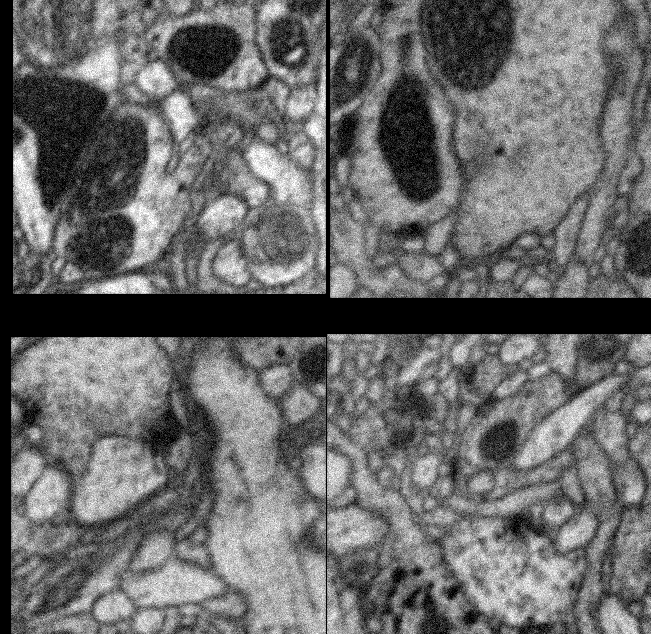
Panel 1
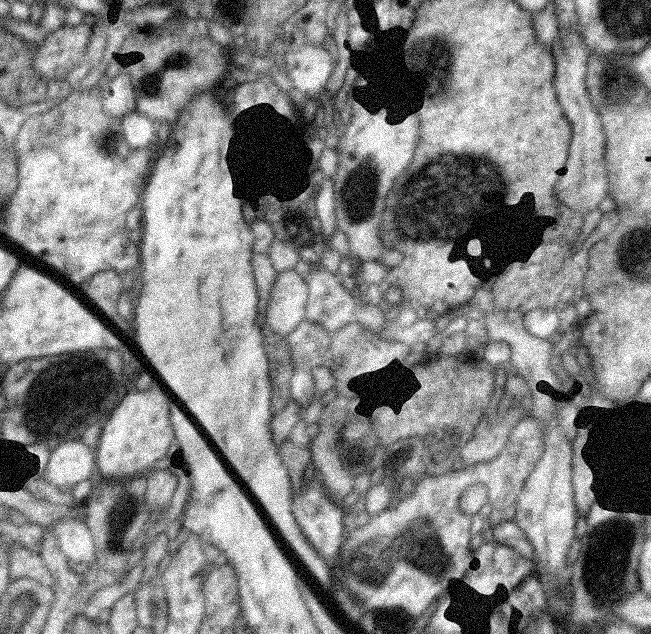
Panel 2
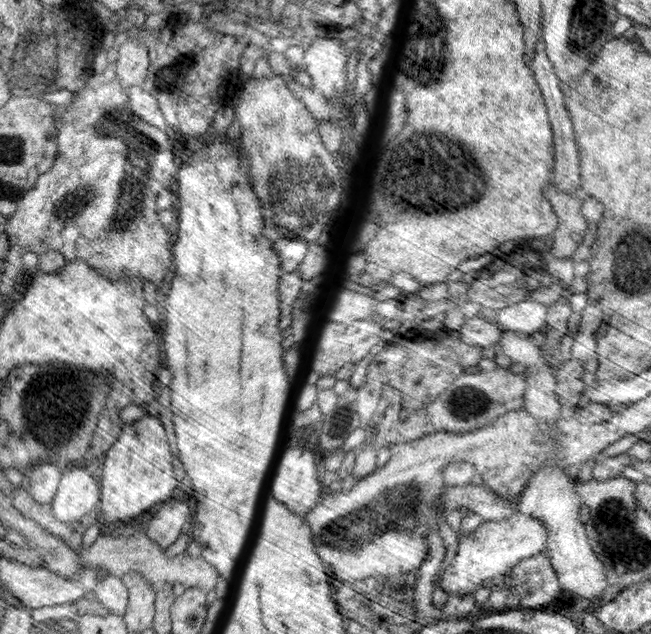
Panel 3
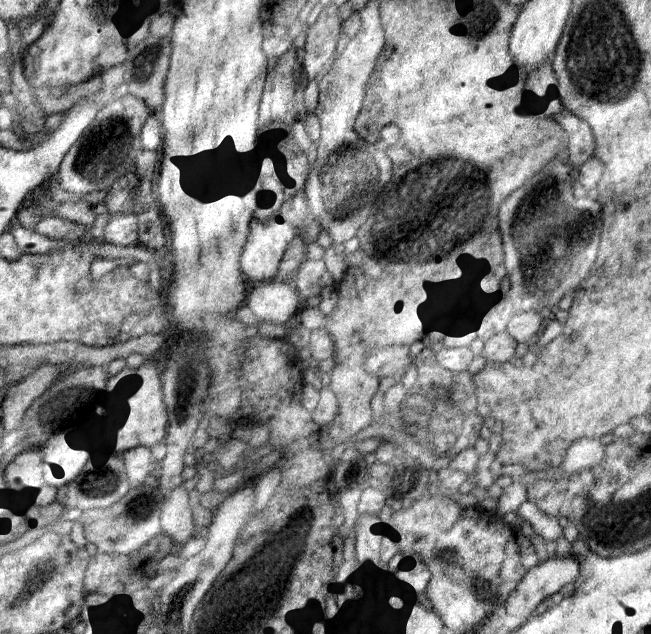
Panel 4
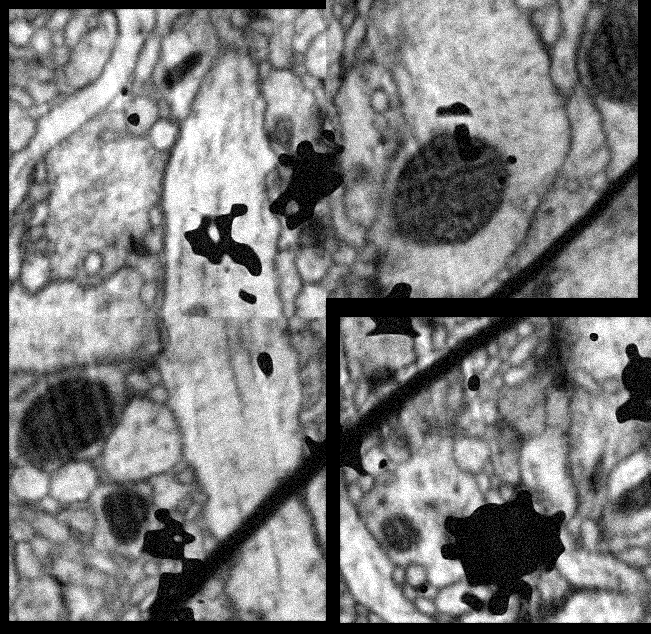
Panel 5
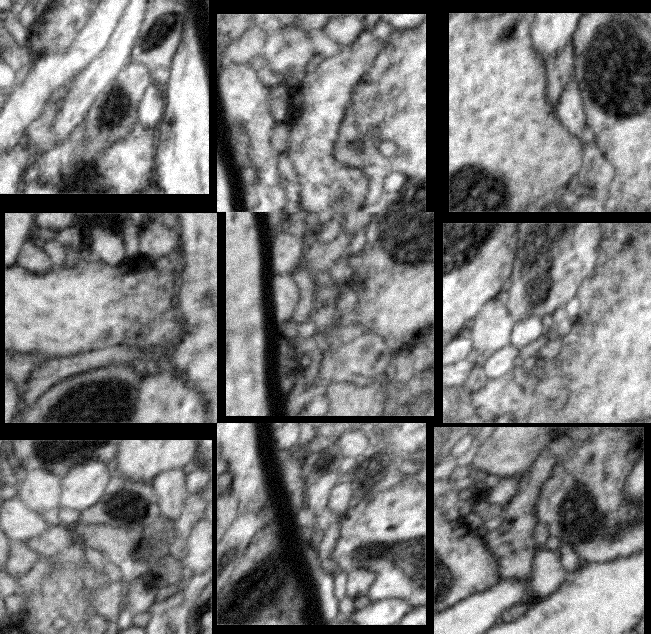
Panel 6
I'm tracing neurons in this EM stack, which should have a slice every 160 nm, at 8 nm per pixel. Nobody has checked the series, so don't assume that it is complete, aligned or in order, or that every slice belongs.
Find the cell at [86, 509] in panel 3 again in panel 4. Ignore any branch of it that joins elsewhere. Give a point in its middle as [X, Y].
[66, 453]

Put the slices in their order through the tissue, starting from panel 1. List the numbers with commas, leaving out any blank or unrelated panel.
1, 3, 2, 5, 6, 4

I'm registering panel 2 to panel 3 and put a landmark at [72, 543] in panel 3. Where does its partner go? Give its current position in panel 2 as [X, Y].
[53, 511]

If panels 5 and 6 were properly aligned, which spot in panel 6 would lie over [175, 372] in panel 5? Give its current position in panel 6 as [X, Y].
[189, 361]

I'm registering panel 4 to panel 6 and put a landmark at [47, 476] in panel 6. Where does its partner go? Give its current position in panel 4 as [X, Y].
[31, 456]

